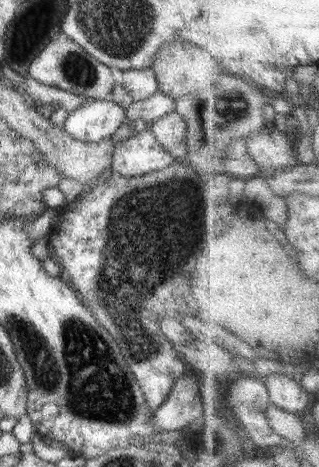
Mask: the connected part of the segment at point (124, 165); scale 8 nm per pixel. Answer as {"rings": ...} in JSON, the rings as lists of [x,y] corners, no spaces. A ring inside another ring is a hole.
{"rings":[[[147,127],[125,140],[119,140],[113,148],[109,172],[128,178],[166,169],[176,158],[156,140]]]}

